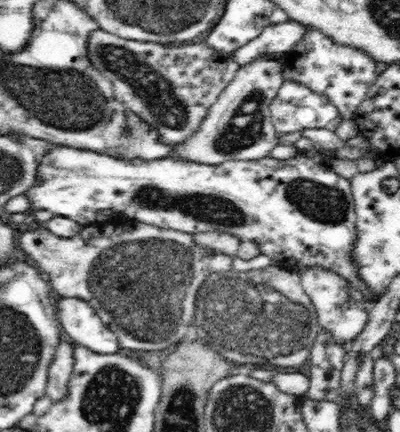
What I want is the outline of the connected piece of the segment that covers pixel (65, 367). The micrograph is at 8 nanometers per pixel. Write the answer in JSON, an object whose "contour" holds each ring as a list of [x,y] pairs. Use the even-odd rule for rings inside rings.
{"contour":[[[62,338],[55,347],[52,361],[48,366],[45,395],[50,397],[51,401],[61,400],[64,397],[73,363],[73,344],[67,338]]]}

